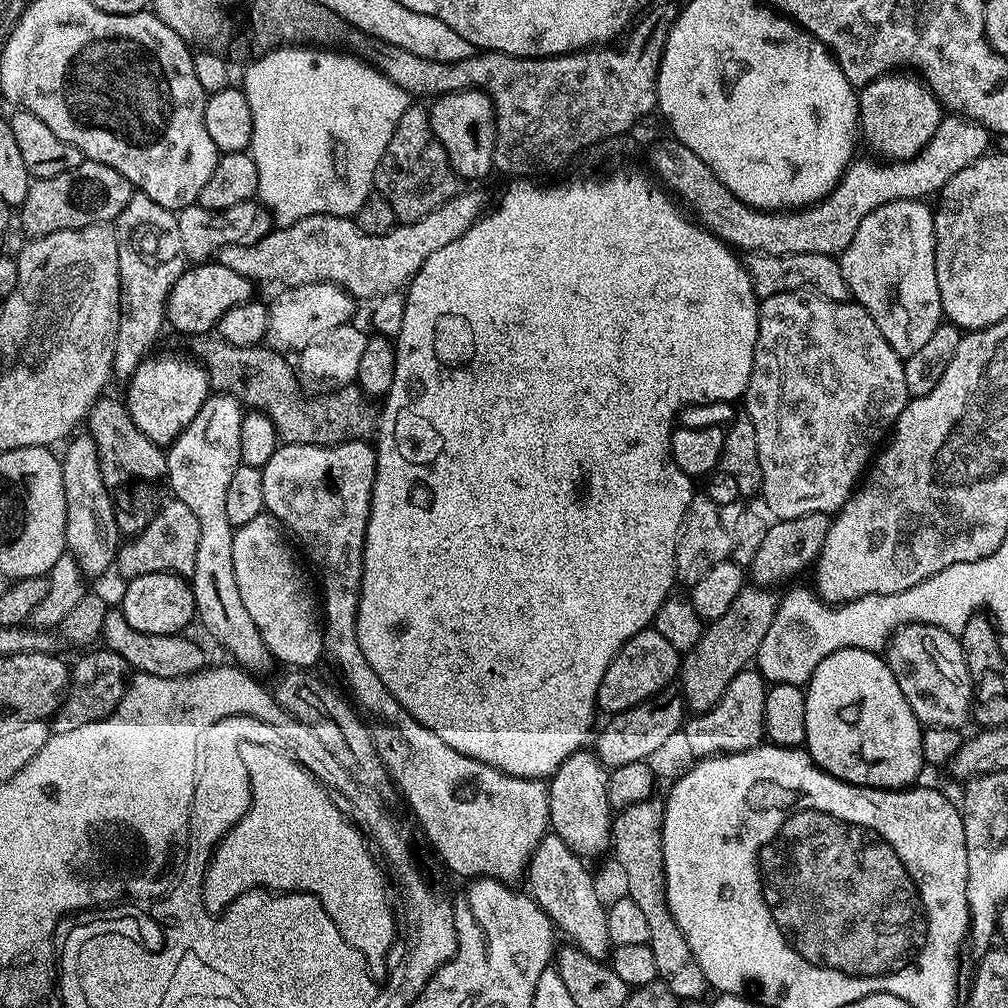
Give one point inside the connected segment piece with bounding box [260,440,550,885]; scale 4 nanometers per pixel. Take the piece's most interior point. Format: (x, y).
(481, 821)

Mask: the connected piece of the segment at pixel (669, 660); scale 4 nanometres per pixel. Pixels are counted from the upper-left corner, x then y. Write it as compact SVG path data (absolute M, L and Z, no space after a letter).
M649 626L643 628L638 634L634 634L634 638L630 638L618 650L618 654L610 662L610 666L606 670L606 674L602 674L602 686L598 686L598 694L596 695L596 707L601 713L615 714L625 712L634 706L638 706L644 700L648 700L652 696L669 687L679 677L680 665L682 663L682 654L674 646L670 646L670 642L666 642L666 638L662 638L662 634L656 632L655 627Z

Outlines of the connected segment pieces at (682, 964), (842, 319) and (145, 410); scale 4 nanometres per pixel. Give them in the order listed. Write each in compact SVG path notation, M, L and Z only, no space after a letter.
M649 798L642 802L634 802L630 806L619 809L612 816L612 831L610 852L616 855L616 864L624 875L626 896L634 900L635 905L643 911L649 927L647 944L654 950L654 963L658 965L658 980L670 989L677 1000L687 1002L701 999L709 991L706 974L702 974L702 966L690 954L690 945L682 934L678 922L674 922L674 914L670 914L670 906L666 902L666 874L664 873L664 859L662 858L662 822L664 821L664 800Z
M783 292L763 297L759 305L754 366L742 405L748 411L747 420L754 422L754 434L758 434L762 499L776 520L819 512L835 514L856 491L874 453L885 443L898 414L909 402L904 360L882 338L882 330L874 326L874 318L861 304L828 300L819 294L804 297Z
M185 356L146 359L126 384L126 407L130 418L134 418L134 426L138 426L138 430L142 430L150 442L161 446L171 446L179 438L182 430L194 422L198 410L202 410L210 395L208 371L204 369L203 363Z

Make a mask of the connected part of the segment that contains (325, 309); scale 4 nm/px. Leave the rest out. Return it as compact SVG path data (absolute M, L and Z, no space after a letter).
M330 282L288 286L277 292L280 293L268 304L268 335L266 340L275 351L281 354L289 354L288 352L298 354L306 346L310 346L310 342L322 338L322 334L330 334L330 330L338 330L338 326L353 323L354 317L352 315L355 314L356 307L358 307L355 296L352 296L345 288L340 288Z

